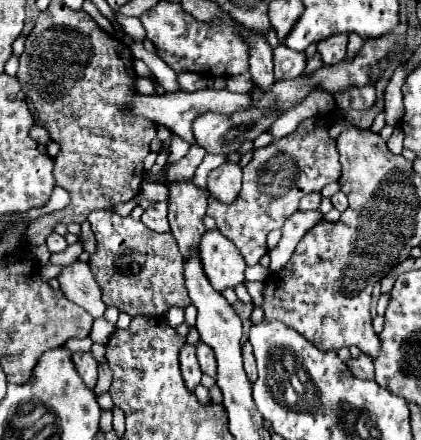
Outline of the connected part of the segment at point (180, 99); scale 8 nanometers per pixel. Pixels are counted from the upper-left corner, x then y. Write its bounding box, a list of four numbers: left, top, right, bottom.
[132,88,248,144]

